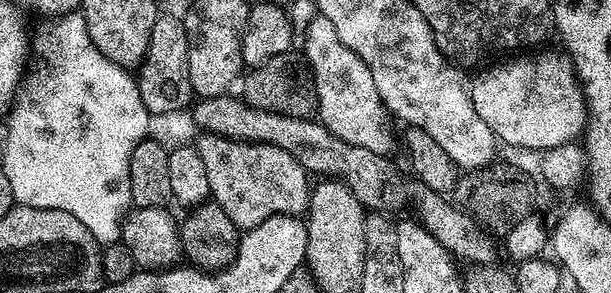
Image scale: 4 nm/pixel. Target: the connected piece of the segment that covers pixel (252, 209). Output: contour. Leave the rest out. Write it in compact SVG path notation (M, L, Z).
M203 133L201 137L202 139L197 139L196 145L200 160L204 160L204 168L208 171L210 198L218 202L224 212L228 212L228 220L232 220L239 231L245 232L253 226L259 226L264 220L277 214L302 216L309 211L312 182L308 171L291 154L284 152L284 148L259 142L236 142L231 138L216 137L215 134Z

